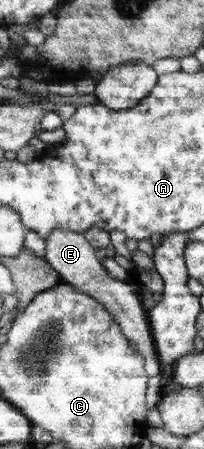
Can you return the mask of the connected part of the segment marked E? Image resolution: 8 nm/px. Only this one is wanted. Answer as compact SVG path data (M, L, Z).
M57 227L45 239L44 259L58 272L61 282L70 284L79 292L87 293L88 296L104 306L115 323L121 327L121 333L132 343L137 344L139 354L146 360L146 372L151 376L160 374L162 364L156 353L147 310L143 308L141 294L135 293L129 282L116 279L109 274L103 260L97 257L97 249L87 241L83 233L79 234Z

